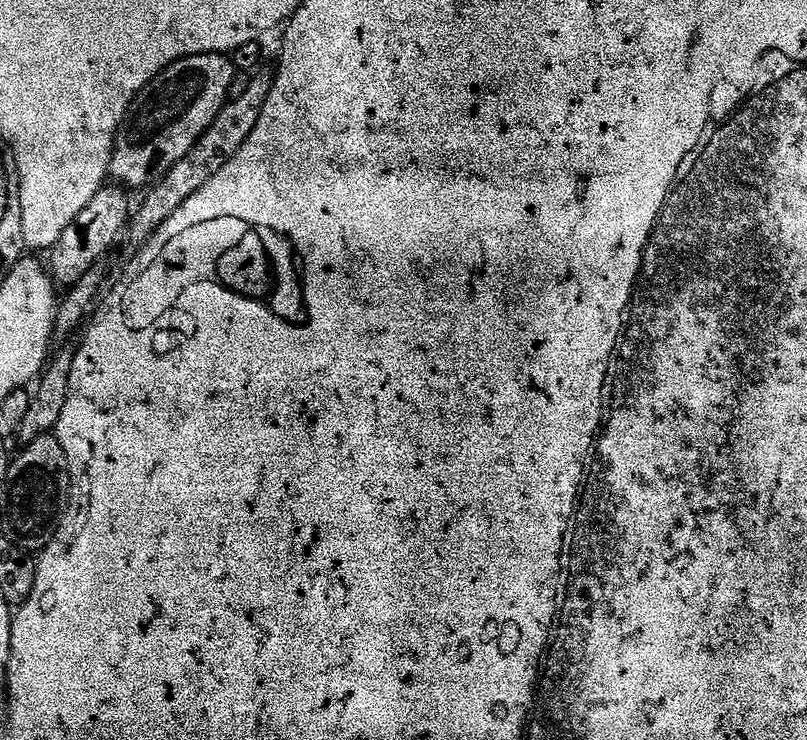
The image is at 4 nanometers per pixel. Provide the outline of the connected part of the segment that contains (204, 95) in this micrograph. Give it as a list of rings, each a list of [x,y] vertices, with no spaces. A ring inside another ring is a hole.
[[[223,52],[187,56],[162,69],[133,100],[131,109],[120,123],[120,129],[116,131],[112,158],[108,161],[111,179],[128,190],[133,190],[132,188],[144,190],[161,180],[176,162],[190,153],[191,148],[202,138],[202,134],[228,103],[230,82],[234,82],[237,75],[231,55]]]

